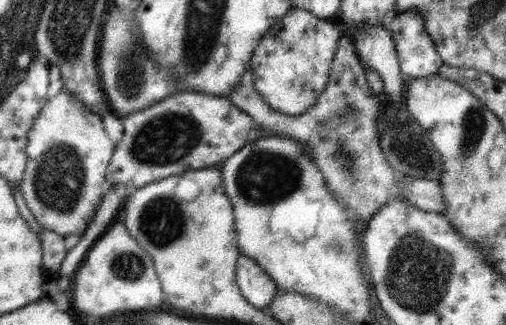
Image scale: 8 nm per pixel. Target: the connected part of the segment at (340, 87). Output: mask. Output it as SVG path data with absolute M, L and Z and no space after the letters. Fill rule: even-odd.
M340 26L340 28L343 30L341 33L341 37L339 37L338 42L338 48L335 52L333 61L331 62L330 67L330 76L328 79L328 82L326 83L326 86L324 87L324 90L321 92L321 95L317 98L317 101L313 104L313 107L310 107L305 113L302 113L301 115L291 117L285 114L282 114L280 111L275 111L272 107L268 106L268 103L257 93L257 90L254 88L253 81L254 77L253 74L250 71L246 71L240 79L240 82L238 83L238 86L233 90L233 93L228 97L237 107L241 108L241 111L244 111L247 115L250 115L253 118L254 125L257 125L257 127L260 128L260 136L281 136L286 137L287 139L291 139L293 141L297 141L300 144L302 144L305 148L308 148L308 156L312 160L312 162L319 168L319 171L323 174L326 186L328 187L328 190L331 191L335 198L339 199L343 203L343 206L345 208L351 210L355 215L356 220L359 220L359 223L363 225L365 223L365 226L369 224L369 221L371 218L373 218L374 215L377 215L377 212L382 208L386 206L386 203L390 200L396 197L396 195L404 195L406 199L408 199L408 203L410 205L414 205L417 209L422 209L423 211L429 211L429 212L439 212L443 213L444 209L446 208L446 203L444 202L443 192L441 189L441 184L439 179L437 181L427 181L427 179L414 179L414 177L411 176L405 176L405 175L399 175L388 163L386 160L386 157L384 156L383 150L380 146L380 136L379 136L379 121L382 113L383 106L385 106L385 97L383 94L379 95L376 94L369 85L369 82L366 80L366 75L363 73L364 66L361 60L358 57L358 53L356 52L354 43L352 41L352 37L349 37L345 29ZM344 111L352 111L352 114L345 118L342 121L342 124L340 126L337 126L336 128L332 128L330 126L330 123L338 117L341 113L344 113Z

